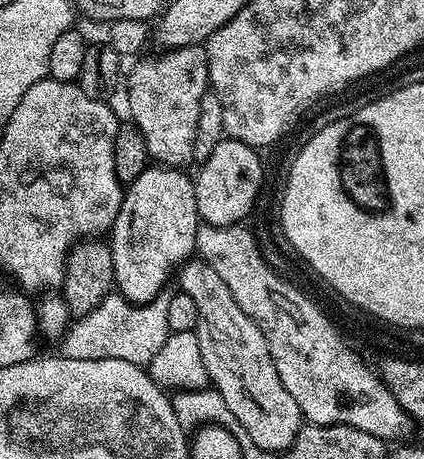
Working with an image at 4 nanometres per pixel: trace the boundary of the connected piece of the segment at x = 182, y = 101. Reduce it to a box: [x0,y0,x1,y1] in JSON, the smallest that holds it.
[126,45,210,167]

